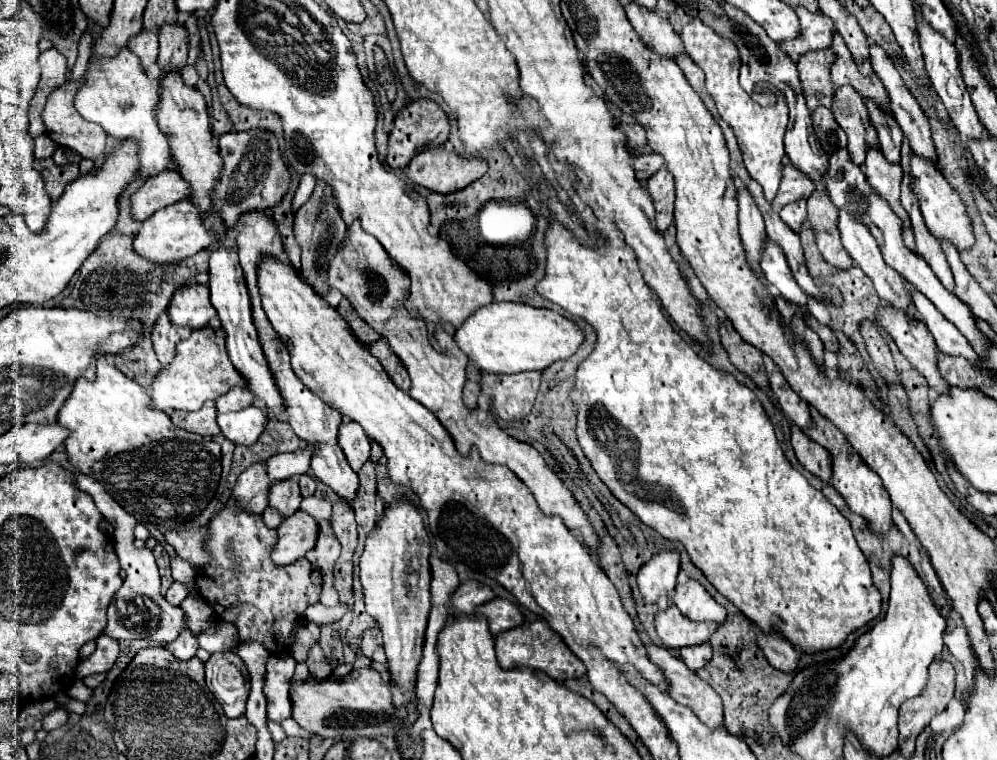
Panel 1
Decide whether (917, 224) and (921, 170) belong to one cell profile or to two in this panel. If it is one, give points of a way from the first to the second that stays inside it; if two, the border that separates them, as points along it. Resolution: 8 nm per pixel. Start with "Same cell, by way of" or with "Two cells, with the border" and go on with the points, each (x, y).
Two cells, with the border (915, 155), (912, 156), (910, 162), (911, 187), (915, 192), (915, 197), (919, 200), (919, 209), (922, 211), (925, 227), (940, 243)

